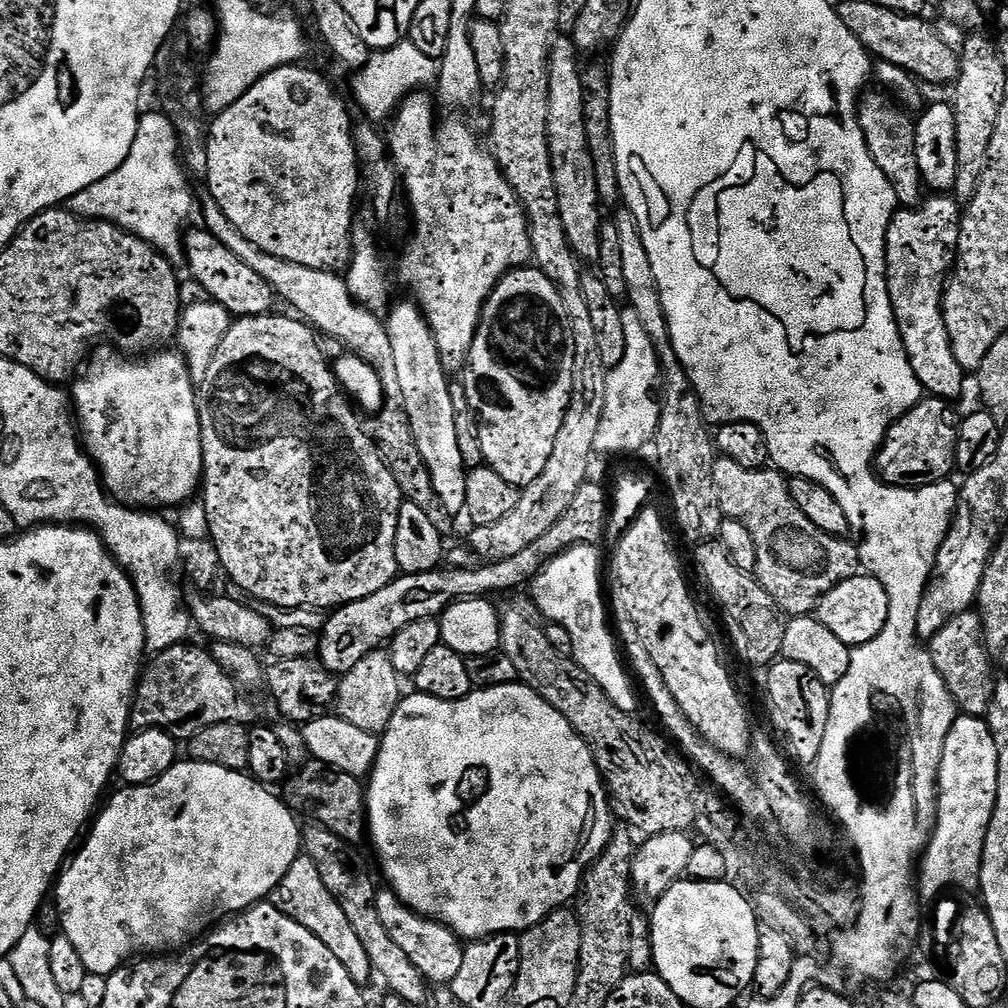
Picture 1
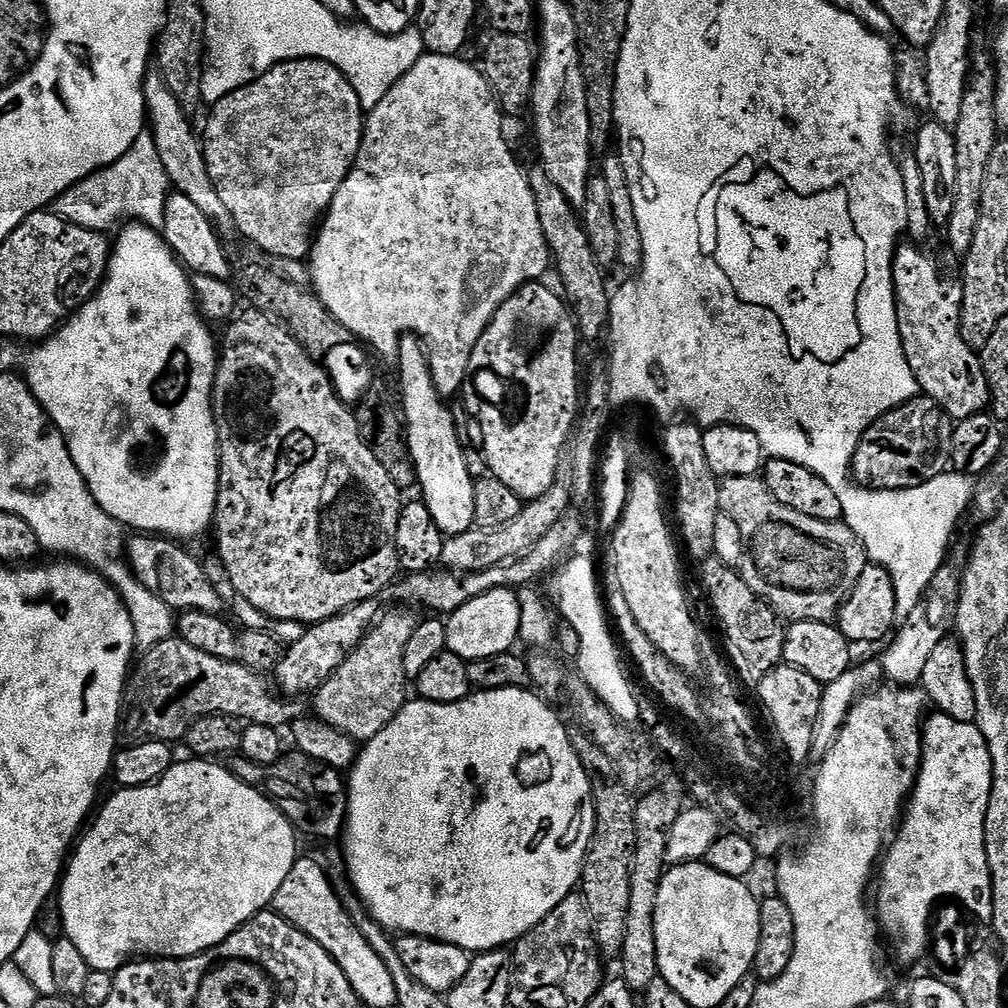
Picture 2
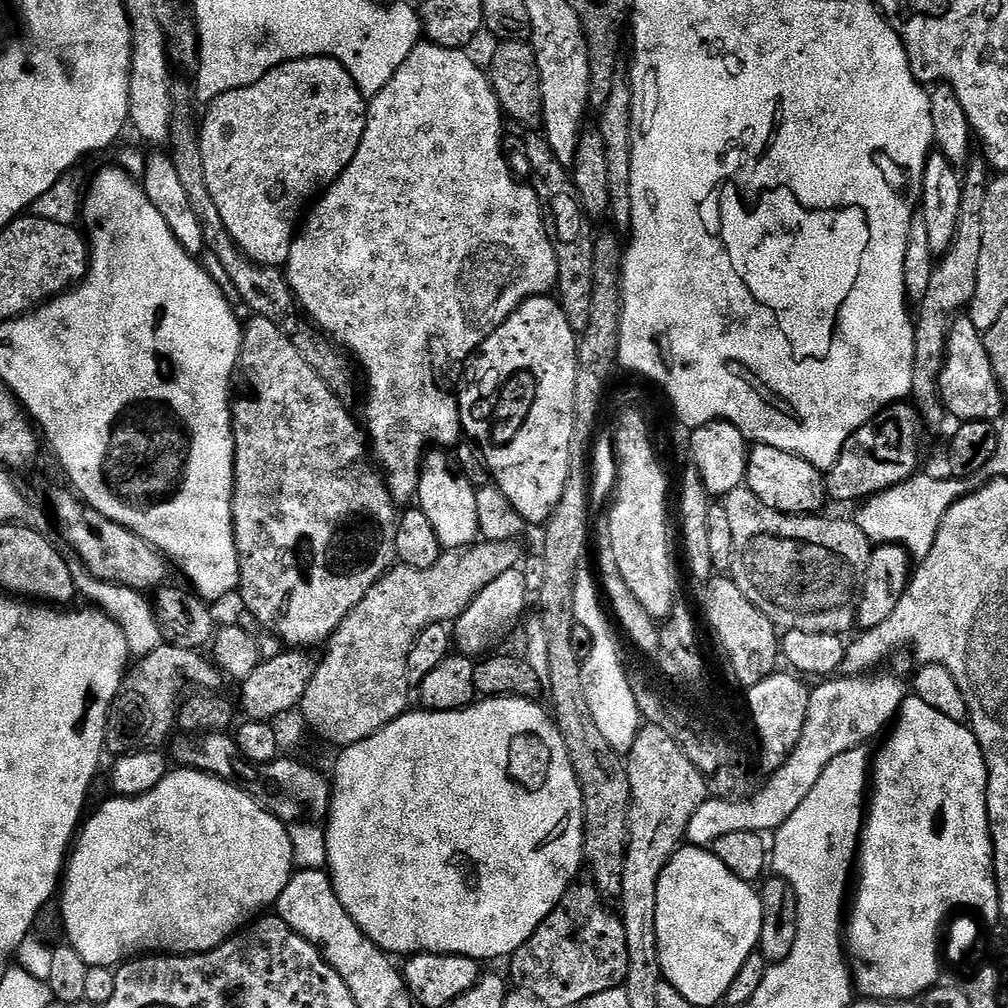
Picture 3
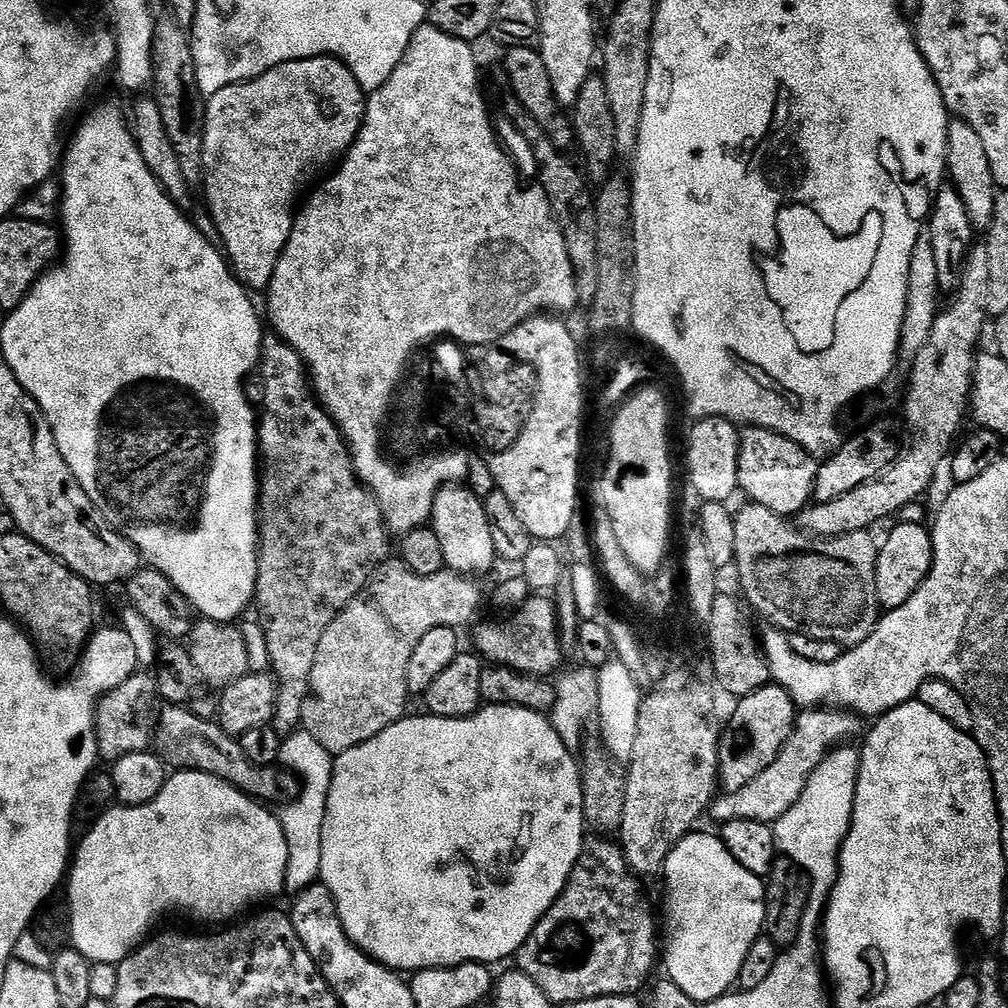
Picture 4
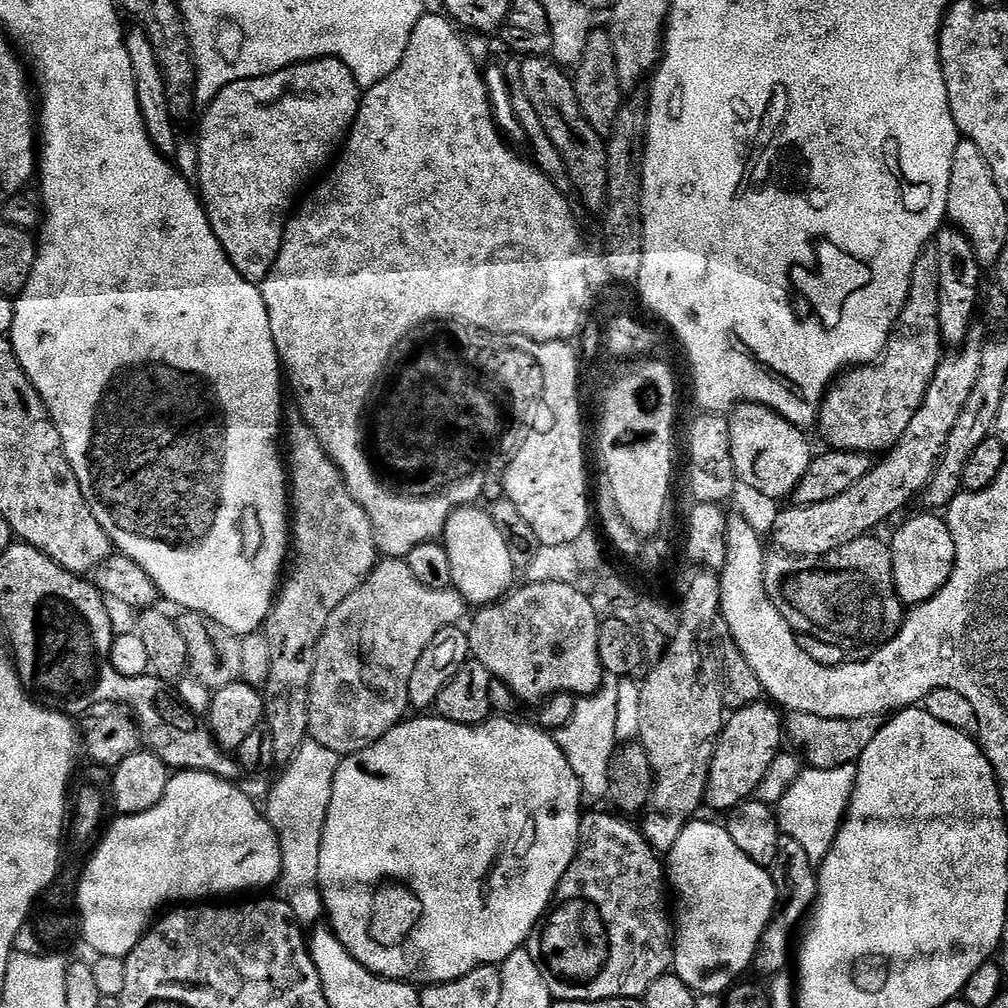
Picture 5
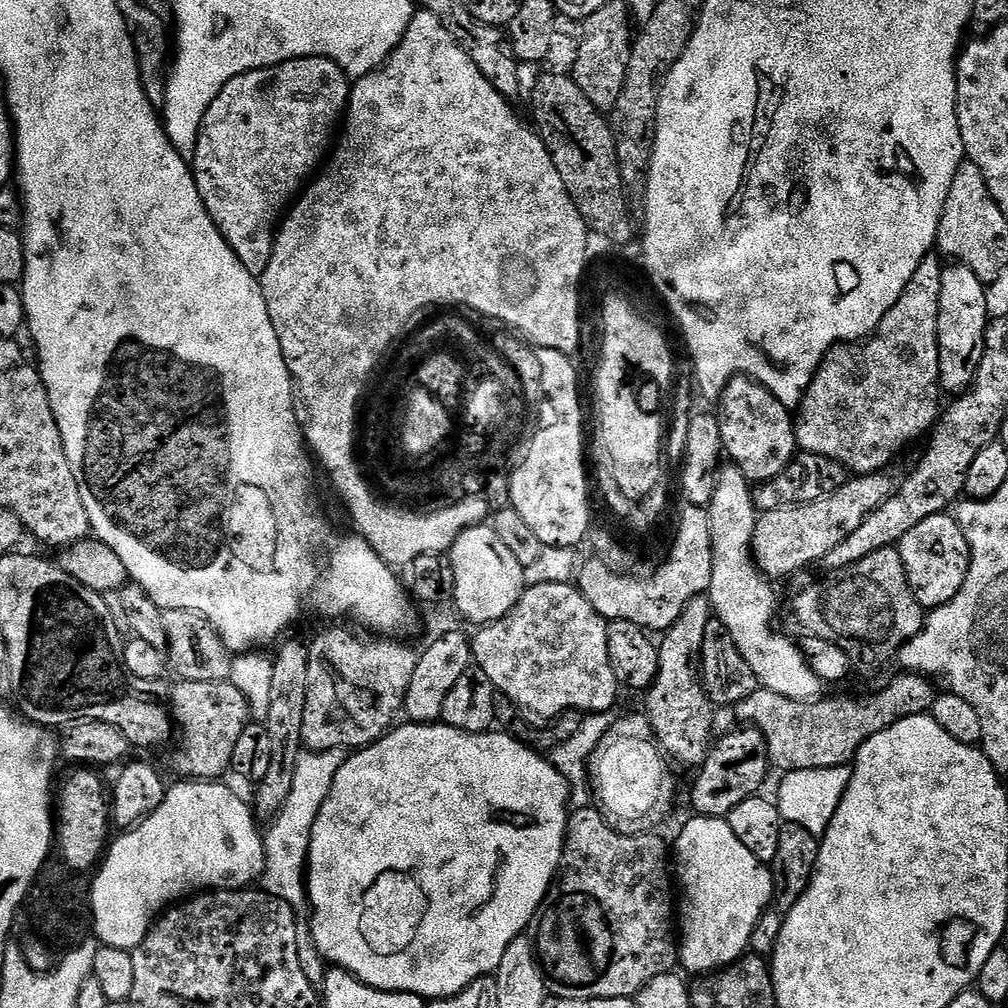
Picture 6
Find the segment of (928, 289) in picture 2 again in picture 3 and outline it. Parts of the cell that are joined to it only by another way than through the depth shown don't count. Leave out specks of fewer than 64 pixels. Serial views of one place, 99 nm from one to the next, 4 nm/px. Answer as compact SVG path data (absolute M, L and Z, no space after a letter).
M961 314L952 321L950 343L939 385L947 415L951 419L953 416L956 422L966 420L996 422L1005 415L1006 397L998 386L998 378L994 374L990 354L986 354L984 337L967 314Z

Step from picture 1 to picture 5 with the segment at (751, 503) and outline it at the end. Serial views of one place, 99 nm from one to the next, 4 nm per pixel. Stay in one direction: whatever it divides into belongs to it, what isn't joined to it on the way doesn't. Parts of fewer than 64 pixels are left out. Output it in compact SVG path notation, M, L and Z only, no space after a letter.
M869 534L858 538L854 542L850 542L846 546L842 546L838 550L830 550L830 554L822 554L821 556L789 556L788 553L781 551L777 551L775 553L776 556L769 555L764 561L764 585L766 586L766 594L770 598L770 602L774 606L778 606L778 614L782 614L782 618L786 618L786 622L790 622L790 626L795 628L799 635L813 636L822 642L830 642L830 646L838 646L846 654L860 654L865 650L875 650L892 639L904 622L906 606L898 598L896 587L894 586L892 549L885 541L883 544L878 537L879 535Z

